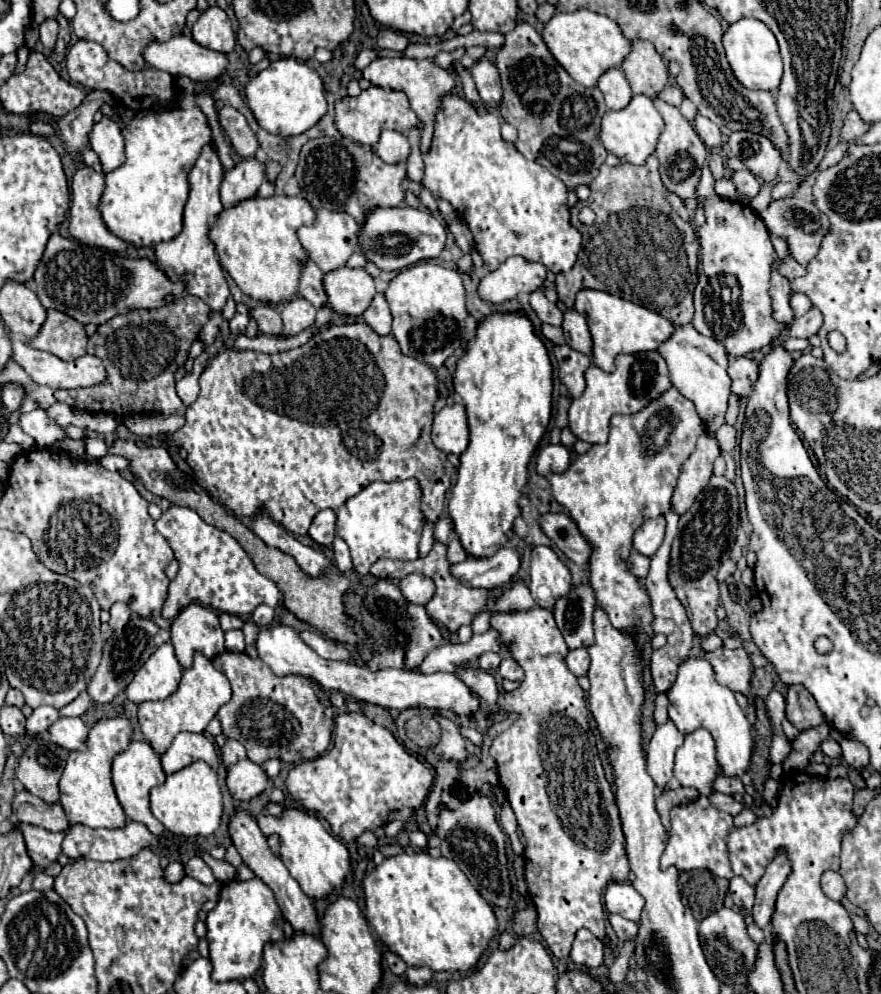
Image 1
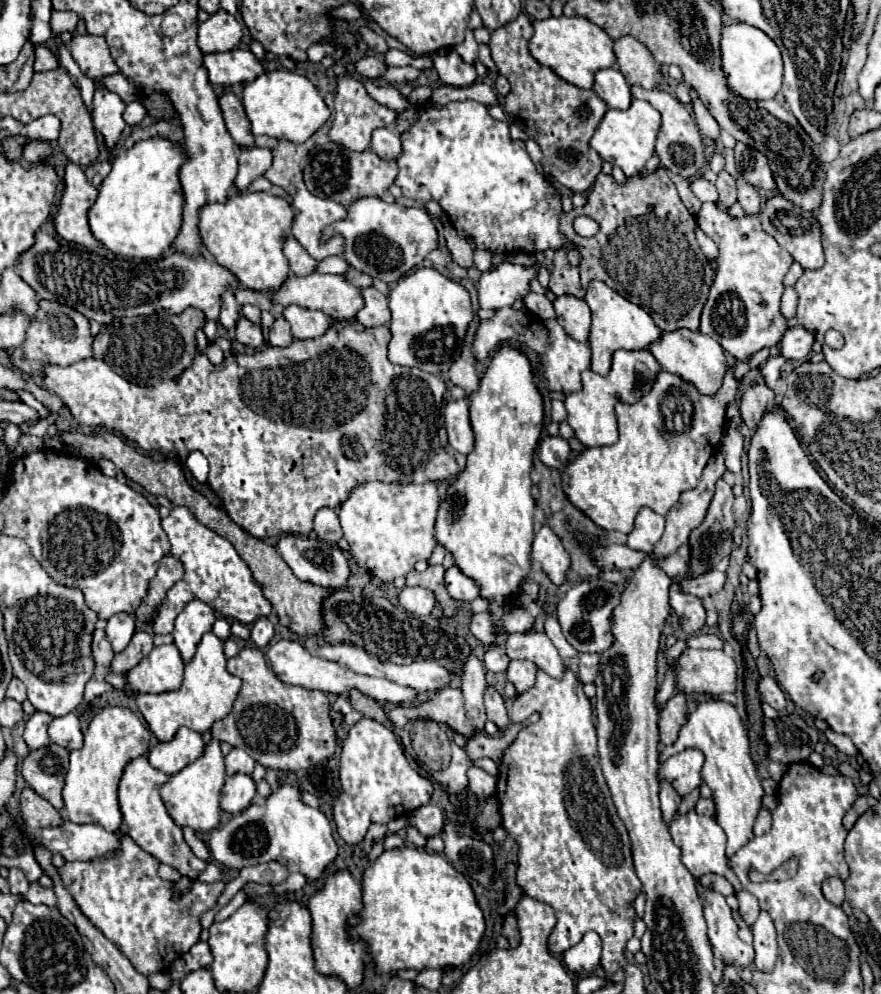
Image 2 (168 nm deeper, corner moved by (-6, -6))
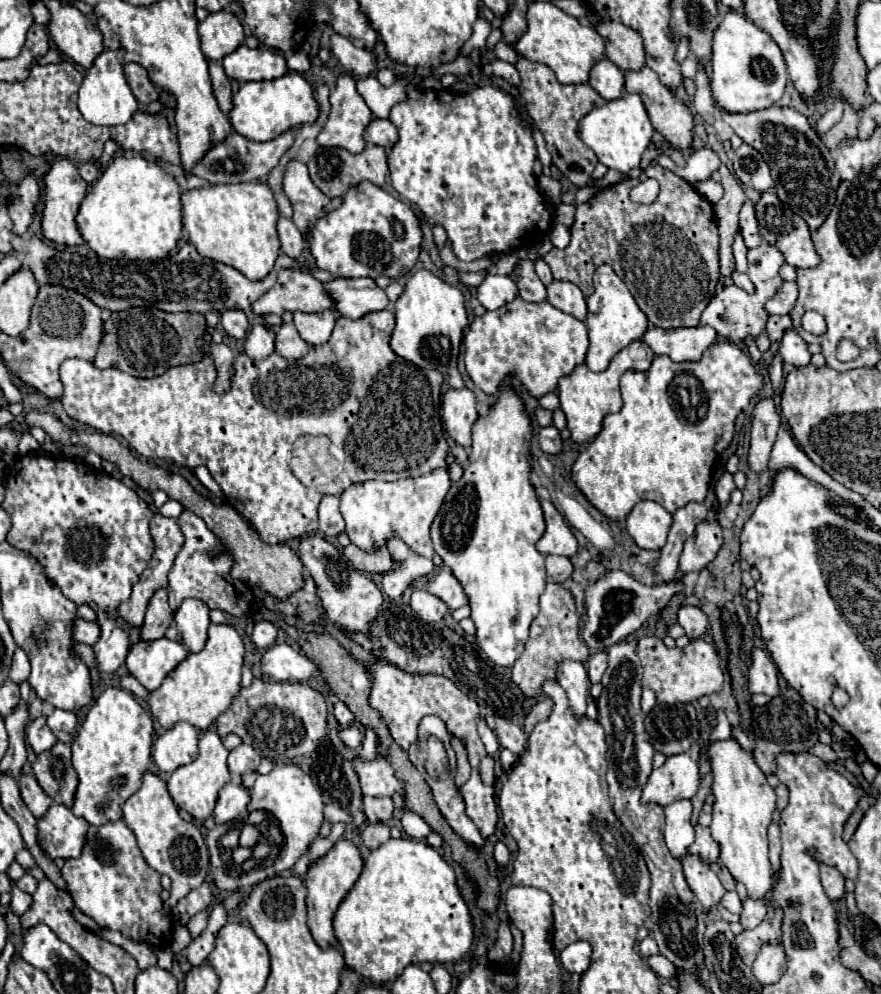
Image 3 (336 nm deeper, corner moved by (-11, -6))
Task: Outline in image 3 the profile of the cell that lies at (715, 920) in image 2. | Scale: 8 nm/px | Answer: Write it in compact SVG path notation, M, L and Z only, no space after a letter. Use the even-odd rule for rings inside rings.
M687 855L683 859L683 871L687 885L697 897L697 903L705 911L717 909L717 903L721 903L721 897L725 893L719 877L711 871L709 863L705 863L699 855Z

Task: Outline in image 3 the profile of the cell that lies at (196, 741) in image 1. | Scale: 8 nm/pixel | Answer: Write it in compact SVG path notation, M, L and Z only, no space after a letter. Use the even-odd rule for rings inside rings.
M177 723L173 729L167 729L153 745L153 761L163 773L173 773L177 767L191 763L197 757L197 741L199 741L199 731L189 725L189 723Z

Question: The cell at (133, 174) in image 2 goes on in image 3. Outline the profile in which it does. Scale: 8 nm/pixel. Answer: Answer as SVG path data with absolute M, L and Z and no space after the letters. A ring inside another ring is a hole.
M115 157L93 183L75 215L81 237L103 259L163 259L181 239L181 191L171 175L143 157Z

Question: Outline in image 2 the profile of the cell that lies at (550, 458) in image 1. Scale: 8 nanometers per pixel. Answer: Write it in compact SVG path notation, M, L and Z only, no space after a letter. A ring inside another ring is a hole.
M546 437L540 441L538 455L548 469L562 469L562 465L568 463L570 445L562 437Z

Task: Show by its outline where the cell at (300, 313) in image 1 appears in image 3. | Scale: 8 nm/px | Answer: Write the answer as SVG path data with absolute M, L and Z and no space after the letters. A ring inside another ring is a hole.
M325 309L319 313L295 311L293 321L295 321L295 327L297 327L301 339L305 343L309 343L311 347L317 347L317 345L323 345L325 341L329 341L333 325L335 325L335 313L333 313L333 309Z

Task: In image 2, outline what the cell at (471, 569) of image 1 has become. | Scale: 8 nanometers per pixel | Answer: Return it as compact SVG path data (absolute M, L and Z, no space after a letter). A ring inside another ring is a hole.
M450 567L446 571L446 589L448 593L458 599L458 601L474 601L480 595L480 585L474 579L468 579L468 575L464 575L458 567Z

